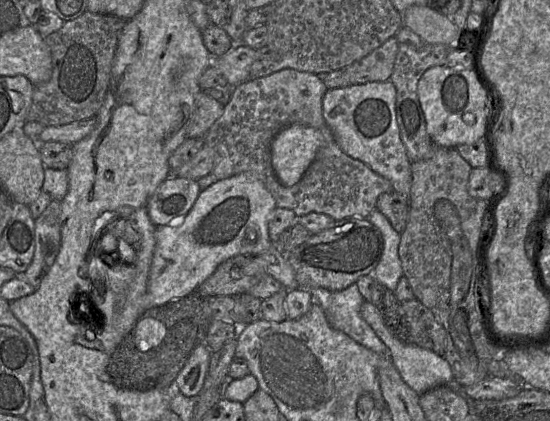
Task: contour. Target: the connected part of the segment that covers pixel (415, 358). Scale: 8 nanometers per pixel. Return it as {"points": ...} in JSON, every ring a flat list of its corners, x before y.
{"points":[[364,301,360,308,360,314,387,346,390,360,397,368,404,382,416,393,422,395,435,387,447,385,454,380,451,367,444,356,438,355,431,350,407,344,399,340,388,329,381,313,373,303]]}

